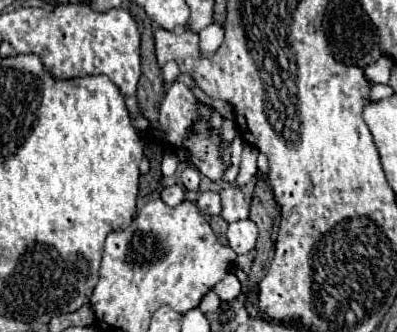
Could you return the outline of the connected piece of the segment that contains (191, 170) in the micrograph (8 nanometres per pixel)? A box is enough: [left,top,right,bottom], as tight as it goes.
[181,166,201,192]

